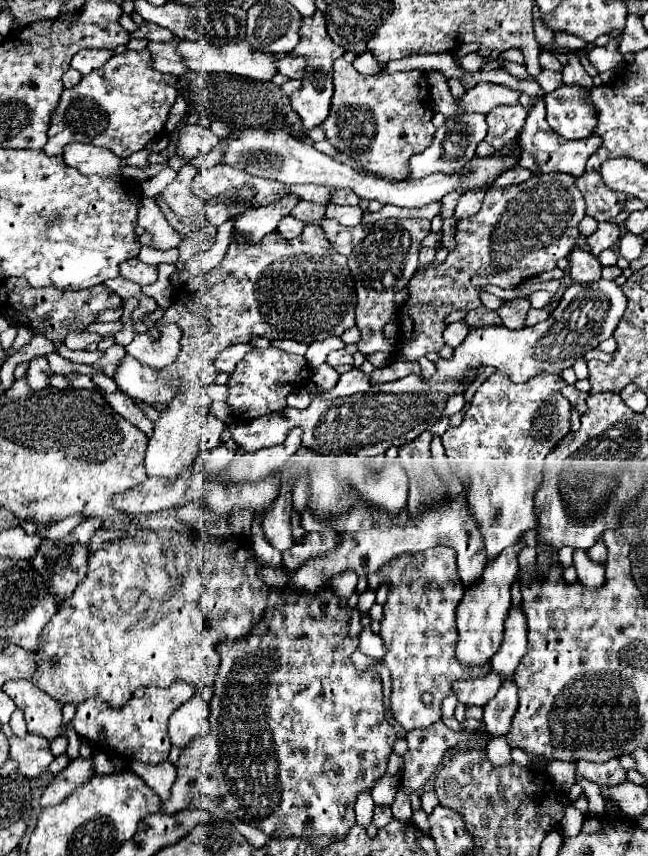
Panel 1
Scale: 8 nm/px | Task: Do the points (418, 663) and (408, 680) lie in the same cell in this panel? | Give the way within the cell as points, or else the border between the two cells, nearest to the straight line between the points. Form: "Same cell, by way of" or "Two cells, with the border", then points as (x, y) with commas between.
Same cell, by way of (409, 672)

